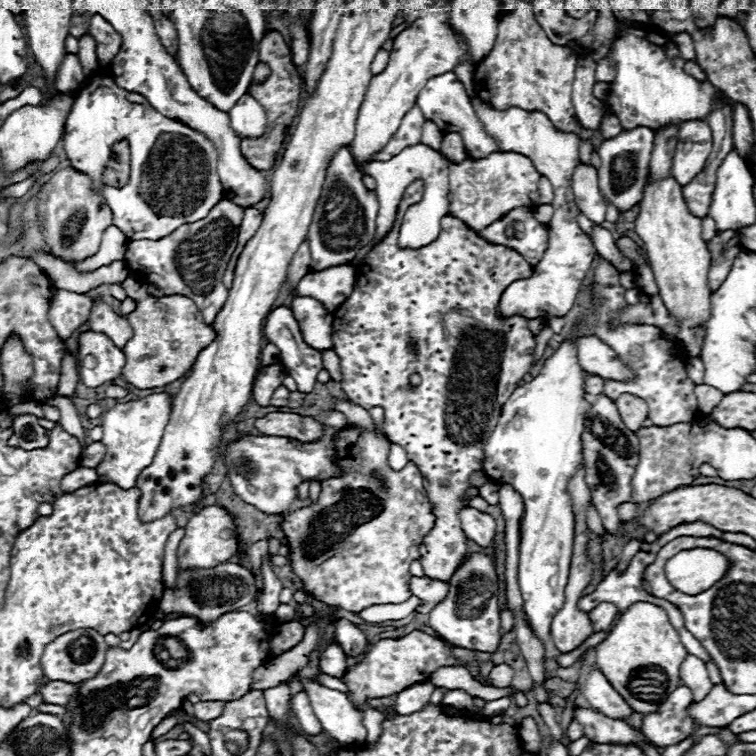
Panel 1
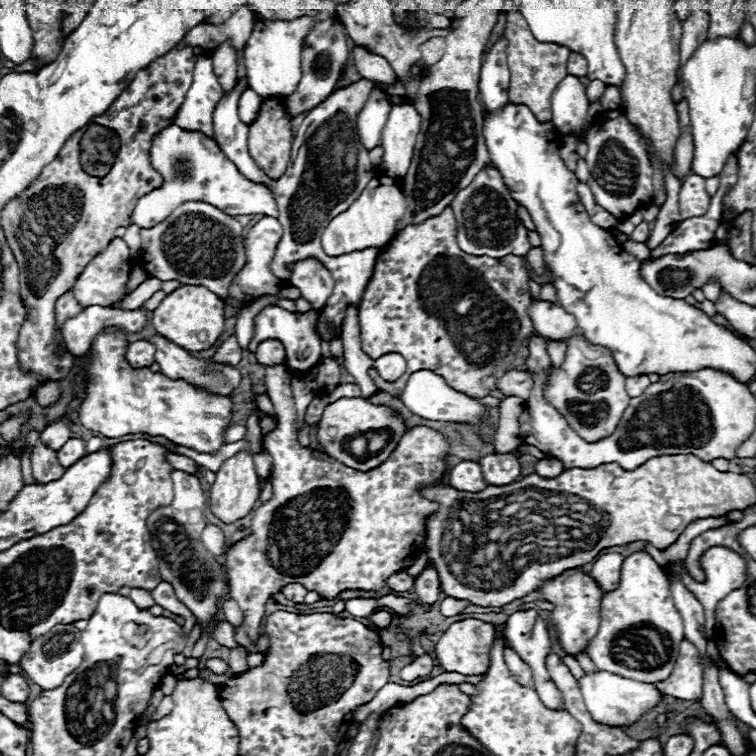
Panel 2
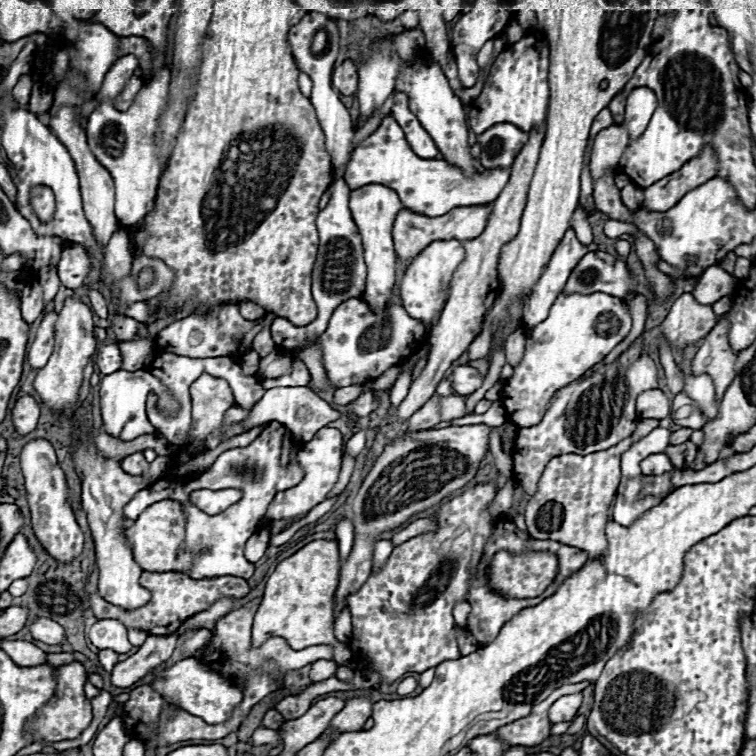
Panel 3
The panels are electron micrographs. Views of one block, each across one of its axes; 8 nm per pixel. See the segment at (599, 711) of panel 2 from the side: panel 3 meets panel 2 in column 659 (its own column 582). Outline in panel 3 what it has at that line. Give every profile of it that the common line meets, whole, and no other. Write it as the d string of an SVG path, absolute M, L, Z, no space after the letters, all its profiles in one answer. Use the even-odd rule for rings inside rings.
M582 692L560 696L560 698L550 706L550 712L548 712L548 714L550 714L550 722L552 722L552 724L558 724L558 722L570 722L570 720L574 720L578 708L582 706L582 698L584 698Z

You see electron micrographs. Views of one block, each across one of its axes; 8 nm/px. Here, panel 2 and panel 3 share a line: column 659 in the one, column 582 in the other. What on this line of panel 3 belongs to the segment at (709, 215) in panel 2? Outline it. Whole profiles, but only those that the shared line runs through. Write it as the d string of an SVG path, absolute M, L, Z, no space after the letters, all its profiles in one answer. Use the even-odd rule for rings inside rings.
M566 230L564 238L552 252L546 268L542 270L542 276L534 284L530 298L524 304L522 320L524 320L526 328L532 328L532 326L540 324L542 320L546 320L546 316L548 316L556 296L562 292L570 272L576 268L578 260L582 260L582 256L586 252L588 252L588 248L578 242L578 238L574 236L574 230Z

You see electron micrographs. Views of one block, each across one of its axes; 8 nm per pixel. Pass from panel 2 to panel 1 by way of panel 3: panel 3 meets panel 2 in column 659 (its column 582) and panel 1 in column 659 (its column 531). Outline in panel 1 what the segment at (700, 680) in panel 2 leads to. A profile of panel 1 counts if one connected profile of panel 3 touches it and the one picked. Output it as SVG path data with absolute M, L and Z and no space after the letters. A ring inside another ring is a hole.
M678 686L662 710L656 714L646 714L642 718L642 732L654 746L672 746L688 738L694 730L686 708L692 704L692 690L688 686Z

